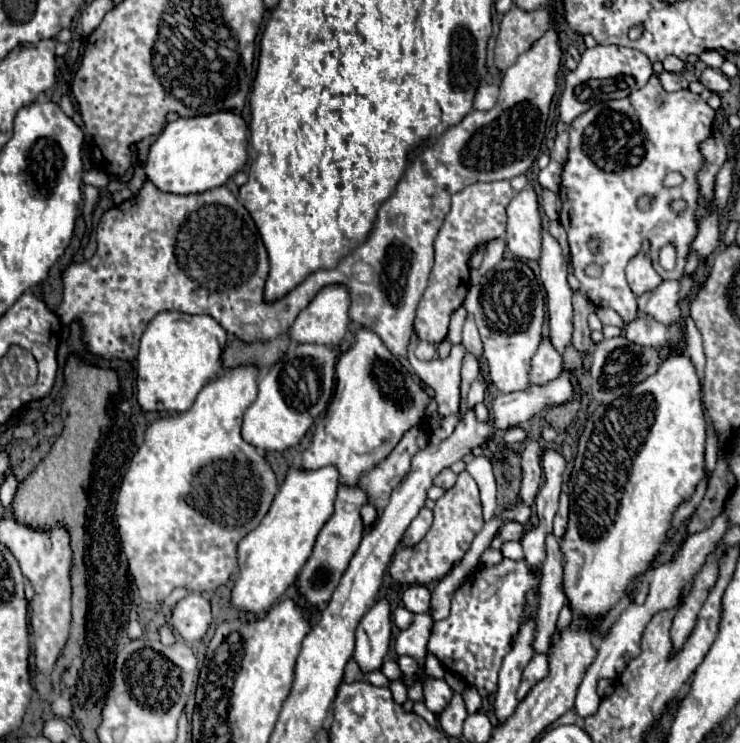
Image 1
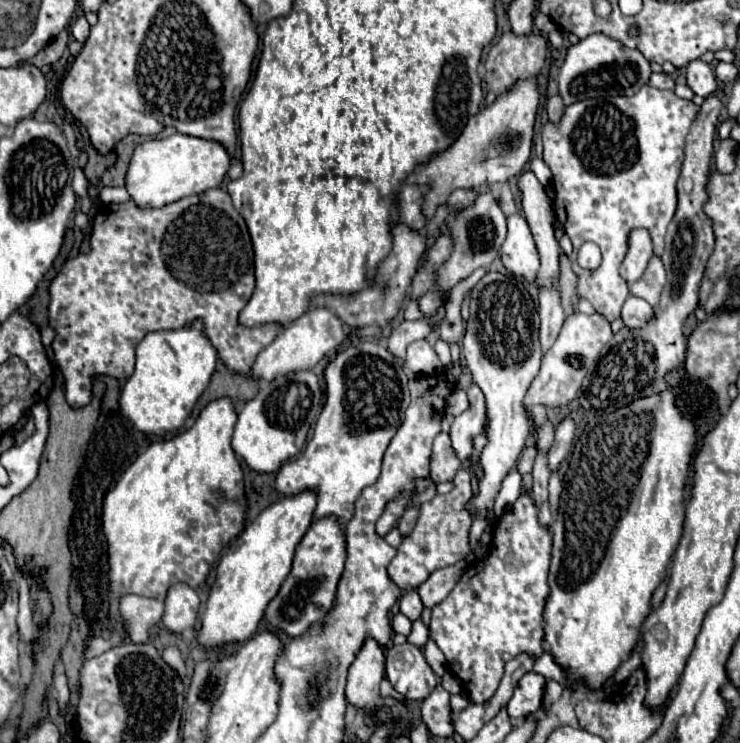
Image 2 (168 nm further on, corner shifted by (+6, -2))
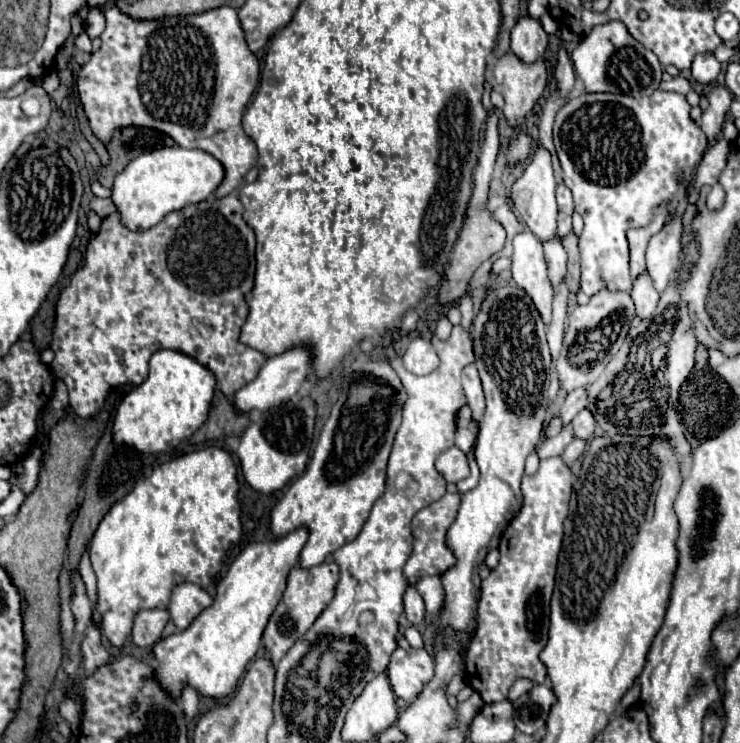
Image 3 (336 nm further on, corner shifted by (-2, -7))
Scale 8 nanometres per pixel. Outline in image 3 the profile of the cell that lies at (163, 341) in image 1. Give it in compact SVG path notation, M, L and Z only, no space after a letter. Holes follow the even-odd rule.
M158 350L150 358L148 380L134 388L118 406L112 426L114 444L132 446L142 454L158 454L178 446L206 422L214 388L214 374L194 358L174 350Z

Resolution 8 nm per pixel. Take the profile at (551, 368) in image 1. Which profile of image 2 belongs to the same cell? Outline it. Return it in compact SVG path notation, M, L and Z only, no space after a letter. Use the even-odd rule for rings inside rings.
M538 289L538 291L540 291L540 345L542 351L546 353L554 345L566 315L560 307L560 293L556 289Z

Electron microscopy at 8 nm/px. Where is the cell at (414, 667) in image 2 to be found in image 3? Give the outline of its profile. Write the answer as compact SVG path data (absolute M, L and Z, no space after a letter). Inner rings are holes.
M396 648L388 664L388 680L398 698L412 702L414 696L434 676L434 660L426 650L402 650Z

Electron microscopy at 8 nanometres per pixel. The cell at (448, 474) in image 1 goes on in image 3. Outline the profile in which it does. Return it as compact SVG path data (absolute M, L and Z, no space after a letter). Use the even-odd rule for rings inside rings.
M452 446L450 450L446 450L444 454L438 456L436 468L444 476L446 482L460 482L460 480L464 480L470 474L470 470L468 470L468 458L456 446Z

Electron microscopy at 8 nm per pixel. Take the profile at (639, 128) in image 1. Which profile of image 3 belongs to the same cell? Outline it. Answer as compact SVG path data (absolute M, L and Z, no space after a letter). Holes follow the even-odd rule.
M656 90L652 96L644 96L644 98L632 98L626 94L580 94L576 98L570 98L556 114L554 120L554 146L564 170L564 184L572 190L574 194L574 204L576 204L576 212L582 214L584 218L584 230L580 234L580 256L582 256L582 280L580 280L580 288L584 294L594 294L600 288L610 288L610 290L630 290L632 288L632 278L630 278L630 270L628 270L628 244L626 244L626 230L628 228L636 228L636 226L646 226L650 222L652 216L652 208L658 206L664 200L672 202L672 214L674 208L680 204L680 200L684 200L686 196L686 184L680 184L674 174L676 170L684 170L686 174L686 182L692 180L692 172L696 168L696 164L702 160L702 154L708 148L708 138L706 134L696 126L696 122L690 118L690 104L686 102L686 96L676 94L676 92L664 92L664 90Z

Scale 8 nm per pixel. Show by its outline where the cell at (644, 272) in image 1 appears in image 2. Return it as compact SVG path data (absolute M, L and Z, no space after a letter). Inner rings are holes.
M642 229L632 231L630 243L628 243L628 253L626 253L622 267L620 267L620 275L628 283L638 281L644 275L650 257L652 257L652 241L650 241L648 231L642 231Z

